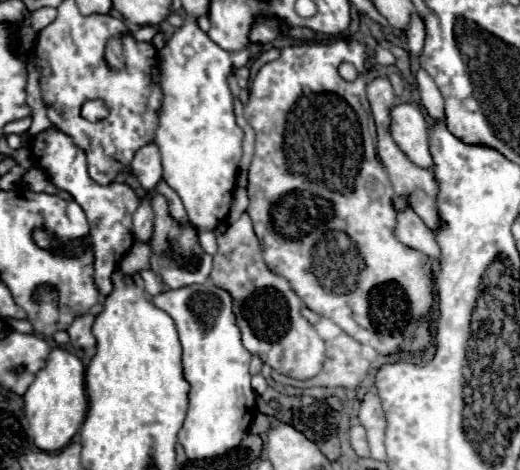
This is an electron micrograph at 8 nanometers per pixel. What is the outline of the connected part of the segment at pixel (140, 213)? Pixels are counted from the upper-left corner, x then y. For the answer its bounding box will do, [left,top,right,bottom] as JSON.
[134,196,154,242]

